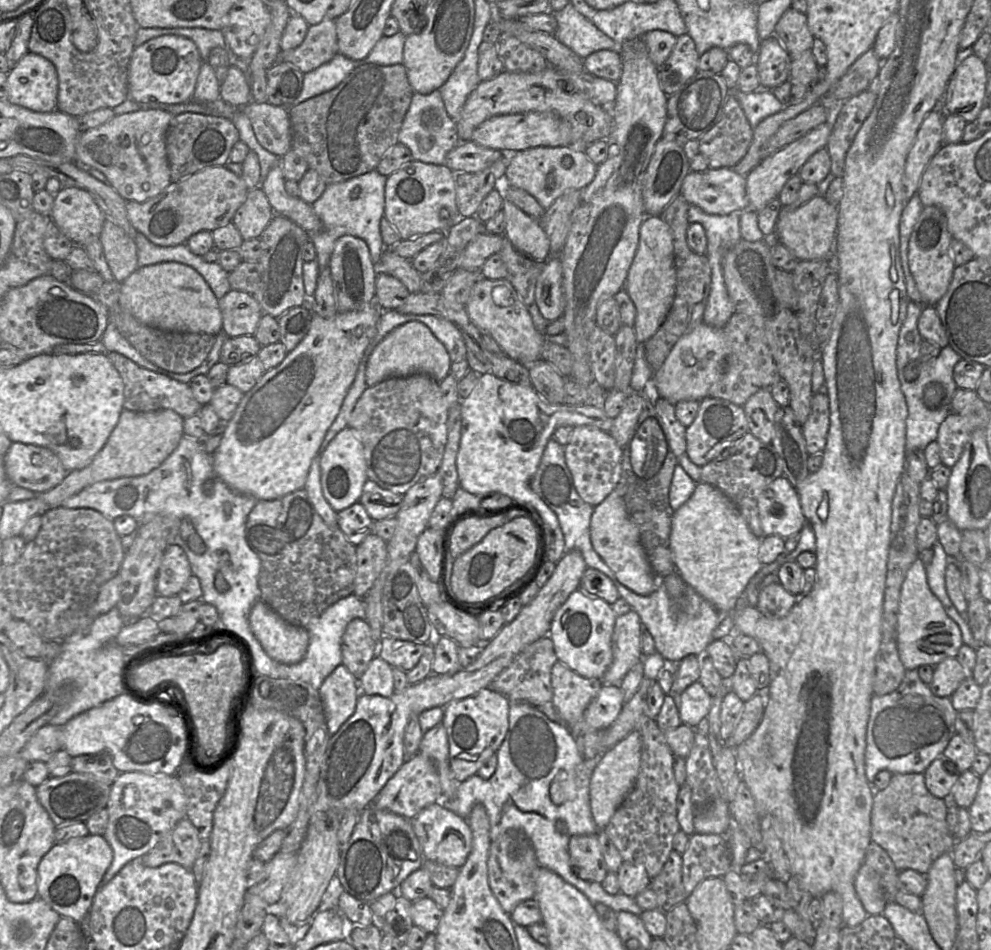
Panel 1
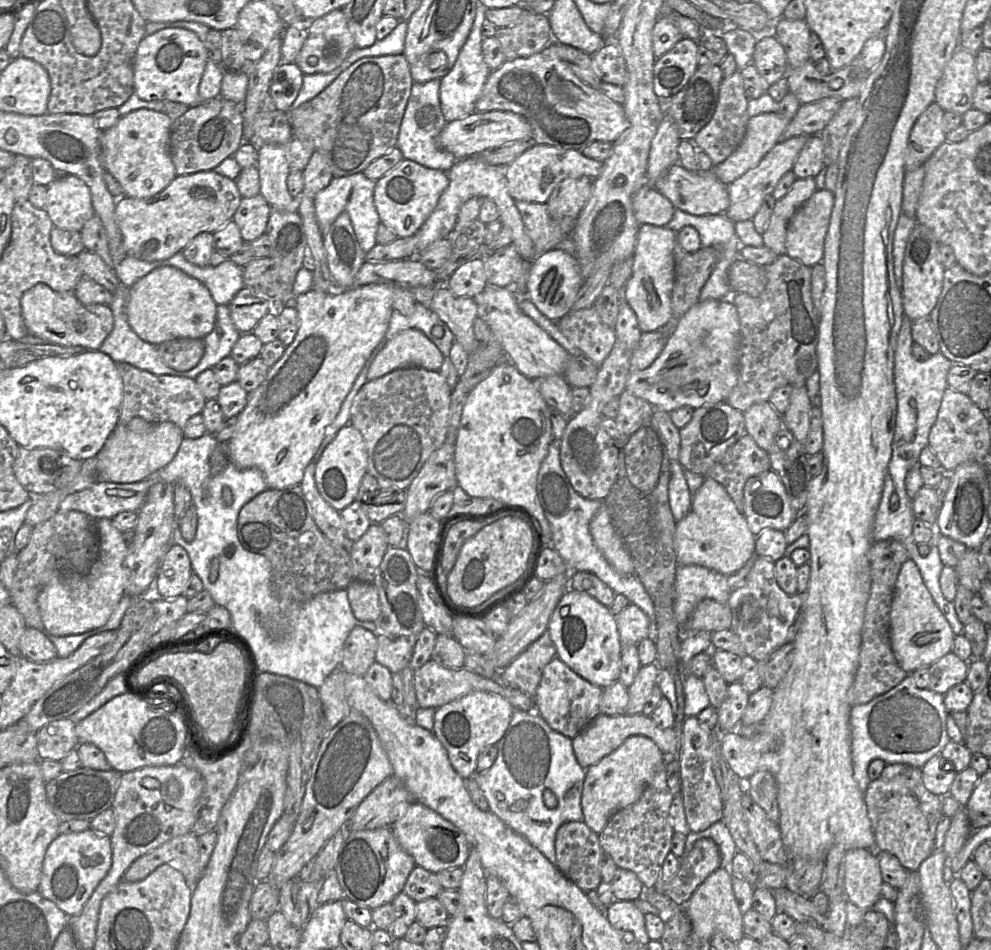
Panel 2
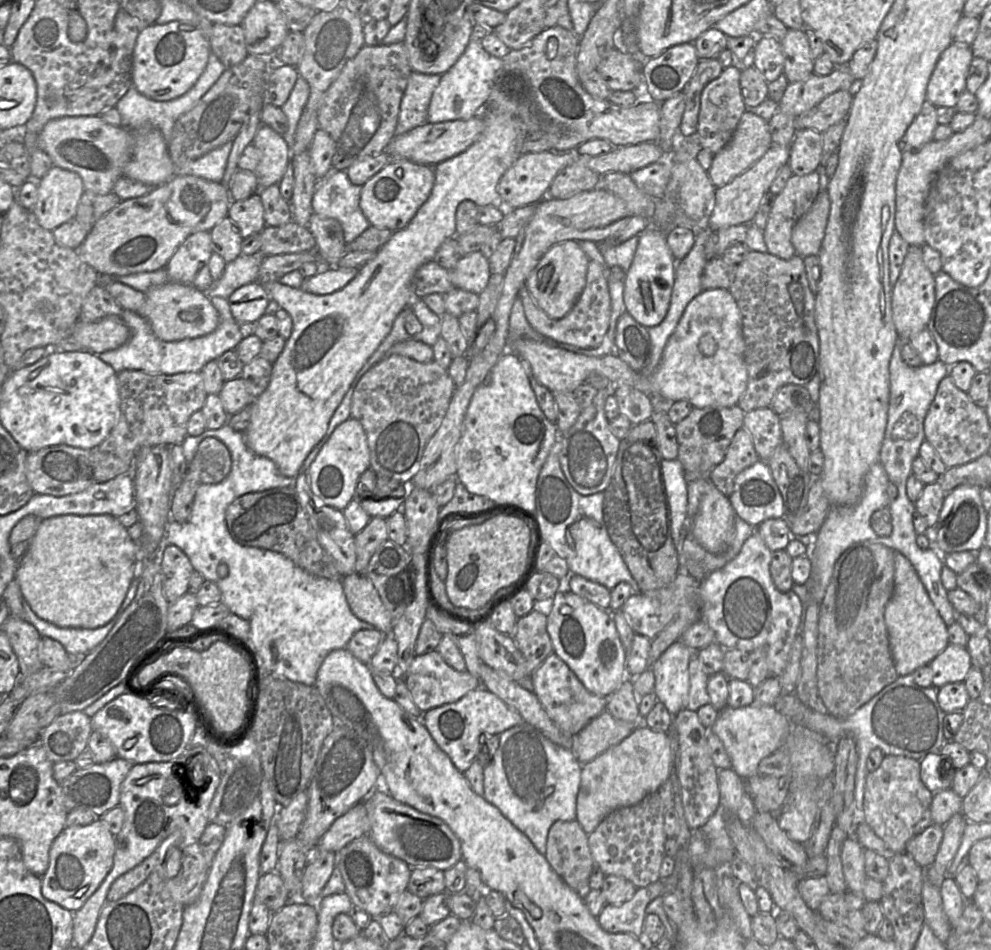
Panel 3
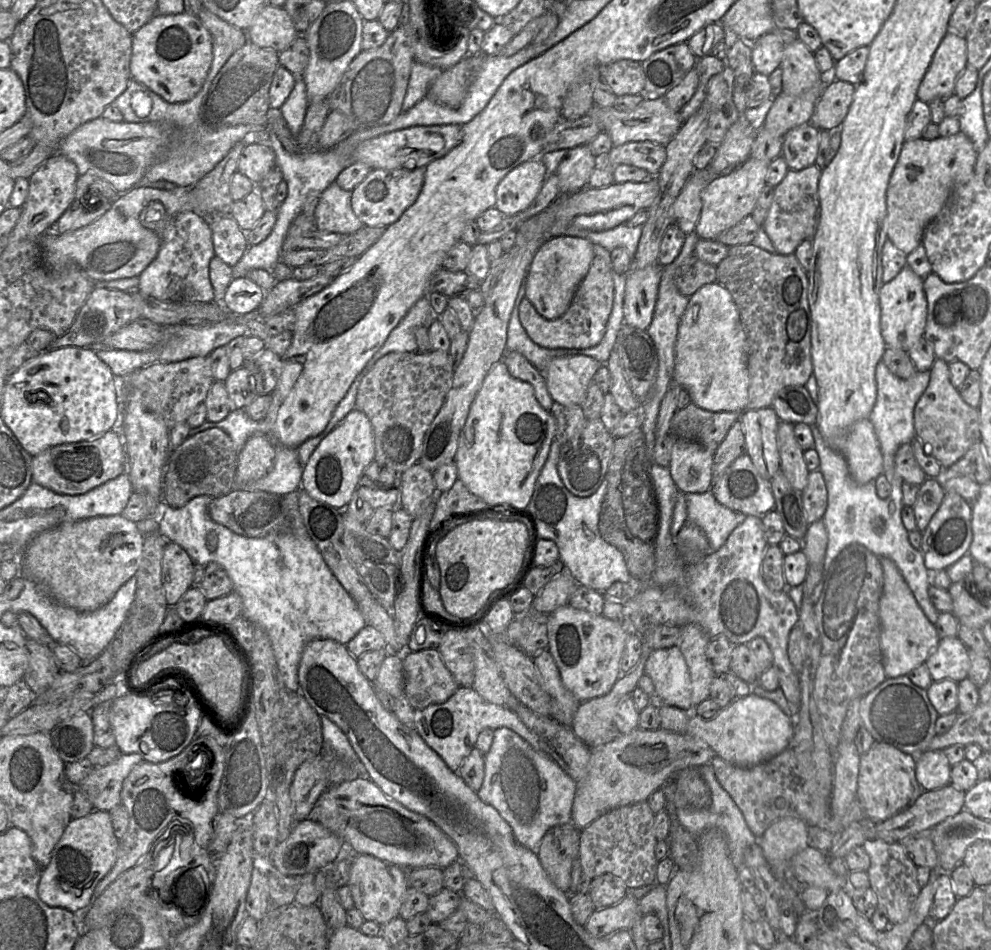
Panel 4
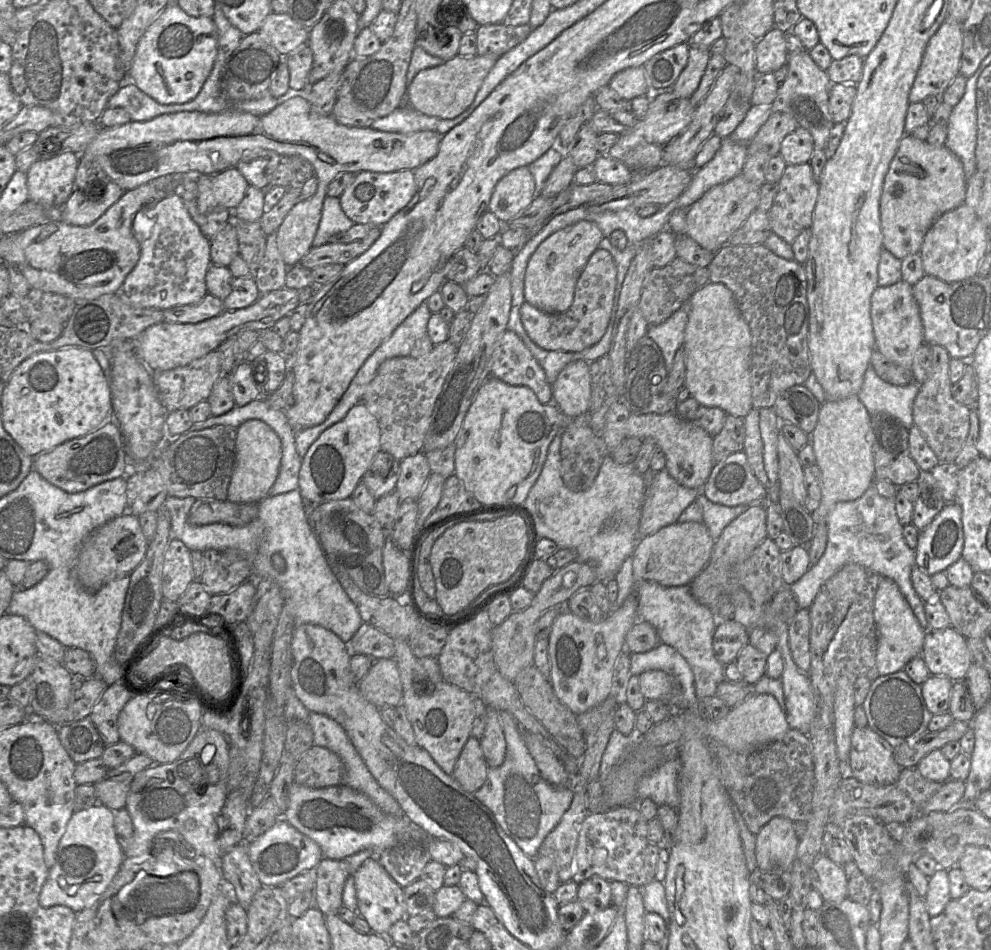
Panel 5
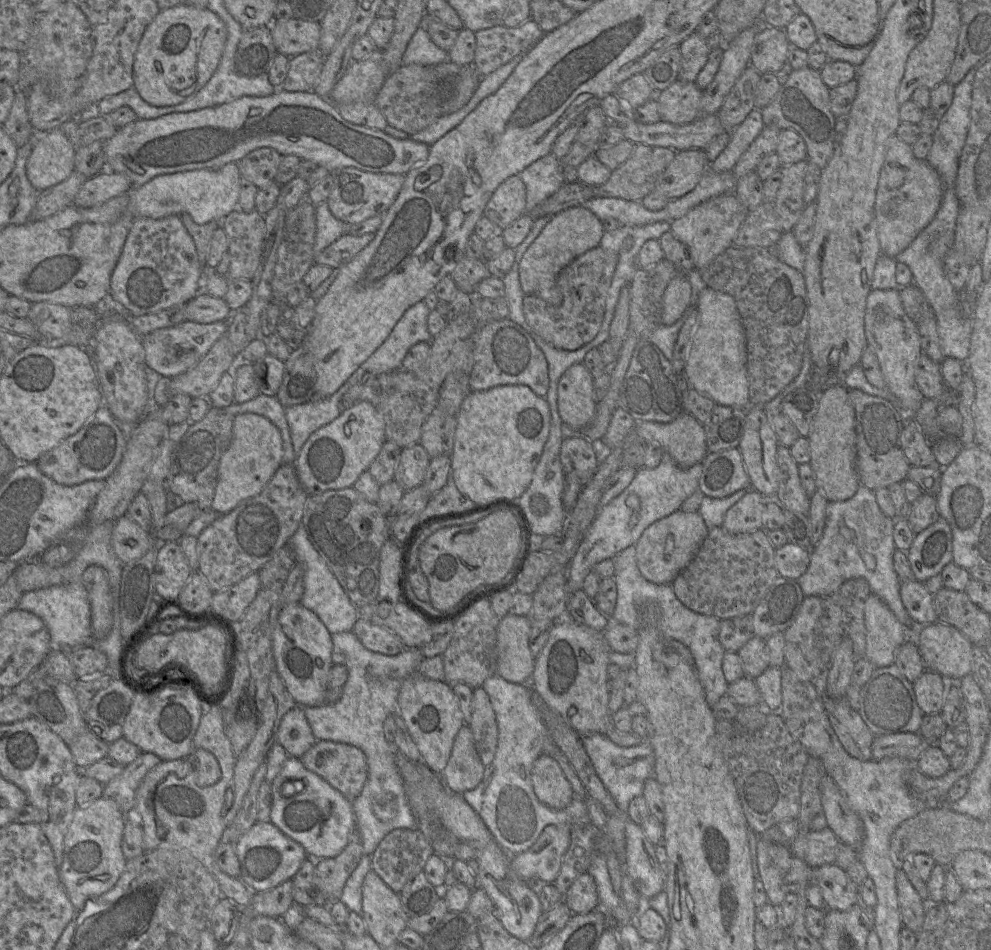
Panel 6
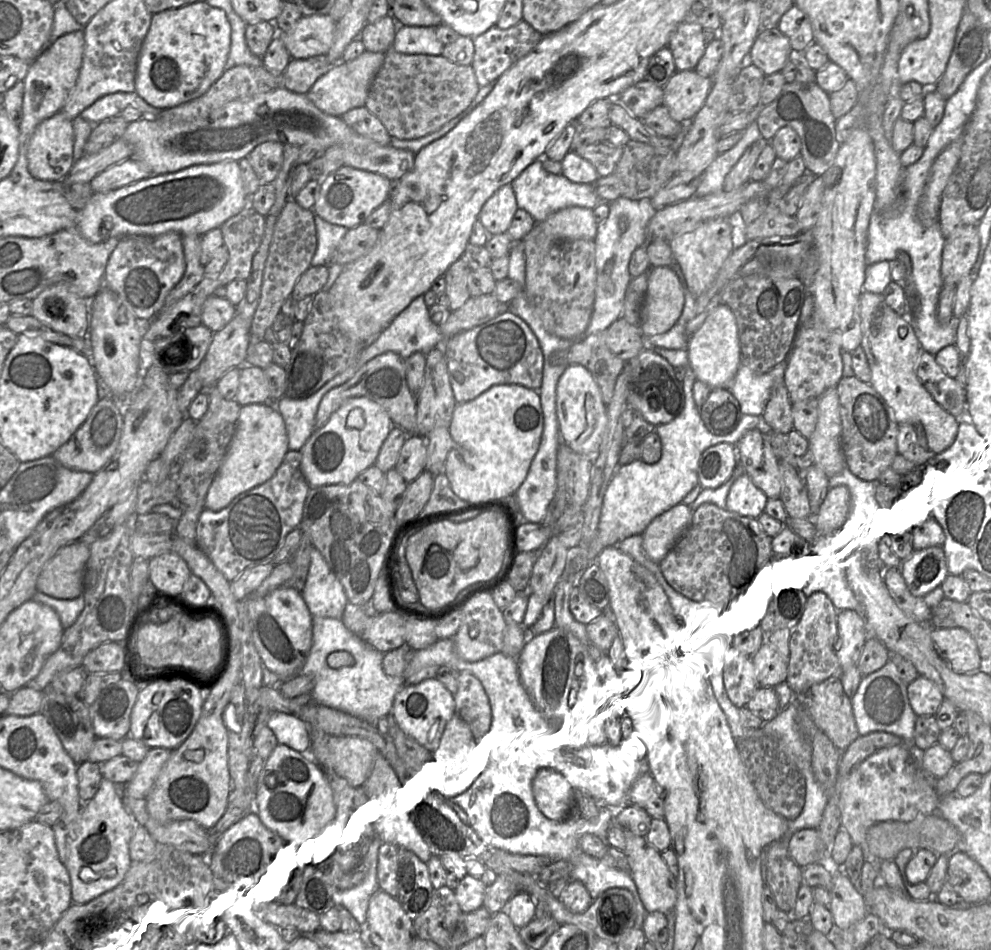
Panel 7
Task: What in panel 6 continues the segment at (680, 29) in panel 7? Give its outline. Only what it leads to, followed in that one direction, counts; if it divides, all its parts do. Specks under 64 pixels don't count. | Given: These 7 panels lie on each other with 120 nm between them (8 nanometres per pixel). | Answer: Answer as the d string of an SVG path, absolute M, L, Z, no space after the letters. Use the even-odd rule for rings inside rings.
M697 31L687 37L680 45L681 66L678 79L682 81L696 82L697 76L706 65L710 48L706 38Z

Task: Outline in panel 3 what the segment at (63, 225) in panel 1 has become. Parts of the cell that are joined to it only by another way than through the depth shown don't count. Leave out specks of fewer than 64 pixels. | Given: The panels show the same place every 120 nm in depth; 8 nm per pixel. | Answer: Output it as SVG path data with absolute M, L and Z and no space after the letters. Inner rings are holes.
M53 165L37 181L37 200L31 211L43 228L52 231L76 216L84 190L79 174Z

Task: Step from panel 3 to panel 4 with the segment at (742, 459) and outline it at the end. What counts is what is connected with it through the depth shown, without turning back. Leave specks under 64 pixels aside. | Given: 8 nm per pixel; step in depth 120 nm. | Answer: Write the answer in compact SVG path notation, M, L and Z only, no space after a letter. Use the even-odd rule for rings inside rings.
M736 421L713 454L713 483L719 480L724 471L741 455L746 454L745 438L741 422Z

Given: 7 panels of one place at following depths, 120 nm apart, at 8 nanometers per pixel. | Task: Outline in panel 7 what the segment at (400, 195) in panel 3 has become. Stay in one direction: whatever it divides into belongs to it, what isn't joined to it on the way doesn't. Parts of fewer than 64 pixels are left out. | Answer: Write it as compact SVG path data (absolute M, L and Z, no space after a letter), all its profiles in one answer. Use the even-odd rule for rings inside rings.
M342 165L321 180L320 193L312 210L331 224L352 229L388 200L393 187L394 182L383 175Z

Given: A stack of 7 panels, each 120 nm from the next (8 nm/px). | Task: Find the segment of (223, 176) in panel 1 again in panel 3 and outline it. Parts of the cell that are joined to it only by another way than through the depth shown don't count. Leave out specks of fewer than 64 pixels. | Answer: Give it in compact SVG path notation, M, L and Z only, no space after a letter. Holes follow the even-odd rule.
M175 175L145 195L122 200L95 223L75 250L98 274L155 271L166 266L189 235L211 231L228 215L232 201L228 187L221 182L194 175Z

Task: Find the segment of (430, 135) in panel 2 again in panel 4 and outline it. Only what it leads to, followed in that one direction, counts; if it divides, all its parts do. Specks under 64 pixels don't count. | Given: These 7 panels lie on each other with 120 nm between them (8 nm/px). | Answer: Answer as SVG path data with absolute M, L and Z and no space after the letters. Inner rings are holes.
M415 61L412 65L402 110L408 111L419 101L427 97L431 84L442 71L441 68Z

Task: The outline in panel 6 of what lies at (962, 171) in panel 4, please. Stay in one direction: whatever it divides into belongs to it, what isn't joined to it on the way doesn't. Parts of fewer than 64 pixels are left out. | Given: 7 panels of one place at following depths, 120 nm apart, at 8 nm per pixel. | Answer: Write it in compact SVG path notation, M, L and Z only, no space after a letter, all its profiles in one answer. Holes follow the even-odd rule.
M896 135L889 138L879 175L875 200L877 233L882 254L895 258L934 219L942 201L940 176L926 160L914 156L912 147Z

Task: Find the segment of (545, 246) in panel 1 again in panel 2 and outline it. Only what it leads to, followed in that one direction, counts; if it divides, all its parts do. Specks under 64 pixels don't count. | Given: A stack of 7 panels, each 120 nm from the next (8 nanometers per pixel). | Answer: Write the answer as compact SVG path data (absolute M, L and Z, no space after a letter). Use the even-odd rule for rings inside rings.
M477 156L458 159L447 172L449 186L441 195L434 211L415 234L417 237L416 253L421 254L422 251L435 241L446 238L458 222L458 213L461 206L469 199L478 197L488 198L495 202L500 214L499 219L503 225L508 226L512 231L512 244L525 261L533 261L536 258L534 244L526 233L521 213L515 204L516 201L509 194L506 167L489 165Z

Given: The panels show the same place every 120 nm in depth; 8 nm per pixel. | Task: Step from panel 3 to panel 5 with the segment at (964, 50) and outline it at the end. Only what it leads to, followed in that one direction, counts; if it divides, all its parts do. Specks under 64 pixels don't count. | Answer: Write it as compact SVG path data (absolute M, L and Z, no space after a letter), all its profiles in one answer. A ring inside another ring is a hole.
M946 17L937 32L930 38L922 58L921 65L917 71L914 83L909 93L909 102L922 102L930 95L941 96L950 83L960 72L962 56L963 36L962 23L950 17Z

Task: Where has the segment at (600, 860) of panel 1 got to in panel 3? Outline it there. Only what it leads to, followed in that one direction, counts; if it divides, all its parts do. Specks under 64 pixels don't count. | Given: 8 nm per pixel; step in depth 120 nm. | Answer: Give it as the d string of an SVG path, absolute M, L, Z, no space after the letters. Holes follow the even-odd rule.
M556 821L550 827L544 856L570 888L578 890L588 885L594 861L588 834L578 821Z

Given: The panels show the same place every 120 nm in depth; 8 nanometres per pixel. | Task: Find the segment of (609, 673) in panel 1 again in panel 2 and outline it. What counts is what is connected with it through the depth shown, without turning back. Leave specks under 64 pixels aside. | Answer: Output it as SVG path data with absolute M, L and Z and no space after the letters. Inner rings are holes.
M629 603L616 617L621 646L637 645L650 636L650 619L635 604Z

